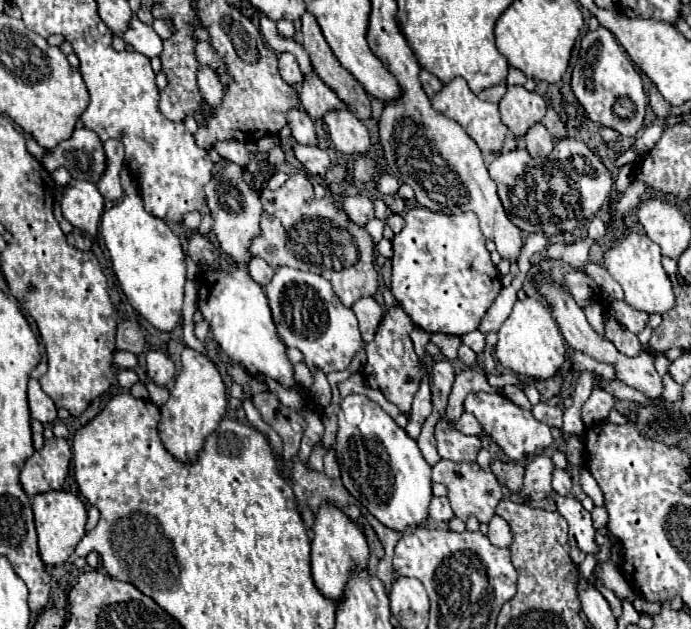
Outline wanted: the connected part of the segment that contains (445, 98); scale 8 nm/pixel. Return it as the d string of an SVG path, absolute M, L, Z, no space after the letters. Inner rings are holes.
M455 78L451 80L449 84L445 84L441 88L441 92L433 98L433 108L441 114L445 114L447 118L455 120L479 146L479 150L483 154L495 154L495 152L501 152L503 150L503 142L505 142L505 136L507 136L507 128L505 124L499 120L499 110L497 110L497 104L491 104L491 102L485 102L485 100L479 100L471 90L469 86L465 84L465 80L461 78Z

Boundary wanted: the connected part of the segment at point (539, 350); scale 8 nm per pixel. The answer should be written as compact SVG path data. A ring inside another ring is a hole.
M533 298L517 300L513 306L513 312L501 324L497 336L499 336L499 342L495 346L495 358L503 368L511 370L517 376L551 378L565 362L567 346L561 336L561 330L555 318L551 316L549 308L543 306L539 300L533 300Z

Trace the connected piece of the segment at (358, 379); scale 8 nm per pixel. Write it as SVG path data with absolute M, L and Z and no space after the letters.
M353 374L349 380L341 382L339 384L339 392L341 392L341 398L345 398L347 394L365 394L367 398L371 398L373 402L377 402L383 410L387 410L392 418L397 417L397 414L401 414L396 406L393 406L391 402L387 402L387 398L379 390L371 388L361 374Z

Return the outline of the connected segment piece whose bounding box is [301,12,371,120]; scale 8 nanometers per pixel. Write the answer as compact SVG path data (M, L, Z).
M305 12L303 20L303 48L307 50L313 70L317 76L335 90L335 94L349 106L349 110L359 118L371 118L371 104L365 88L339 64L335 54L331 52L329 44L323 38L323 32L313 14Z

